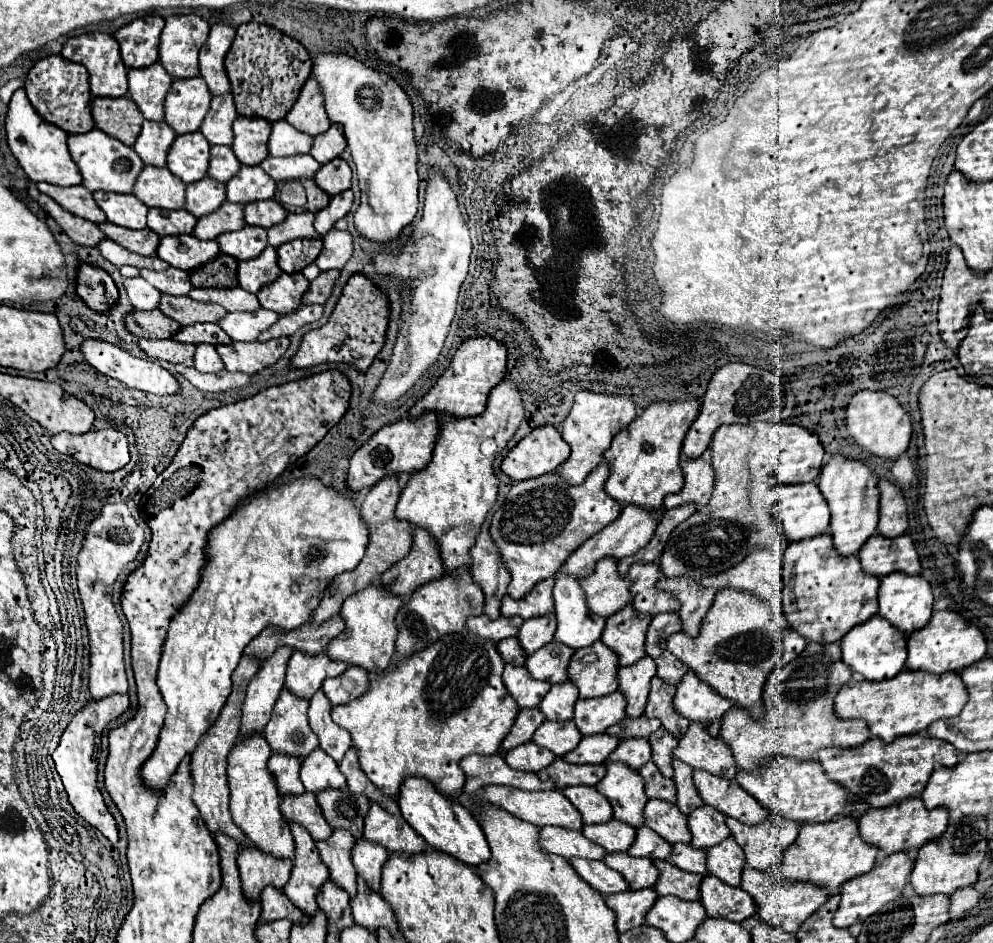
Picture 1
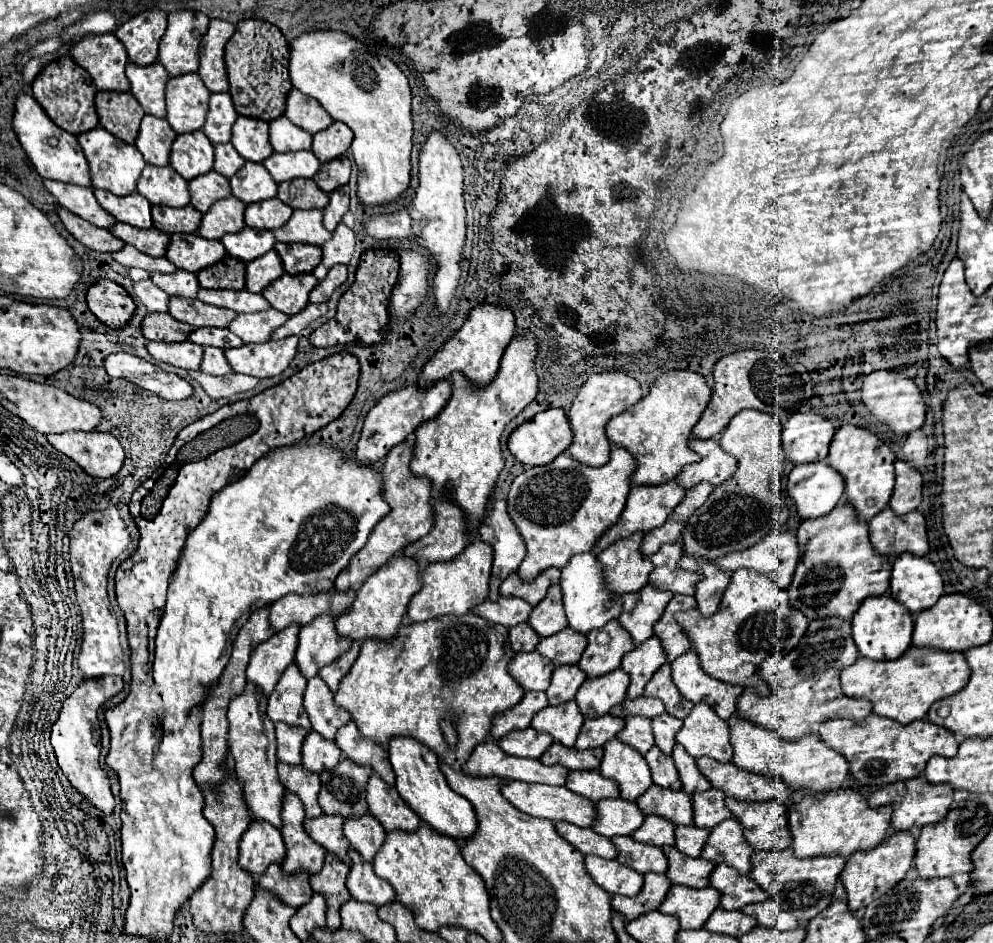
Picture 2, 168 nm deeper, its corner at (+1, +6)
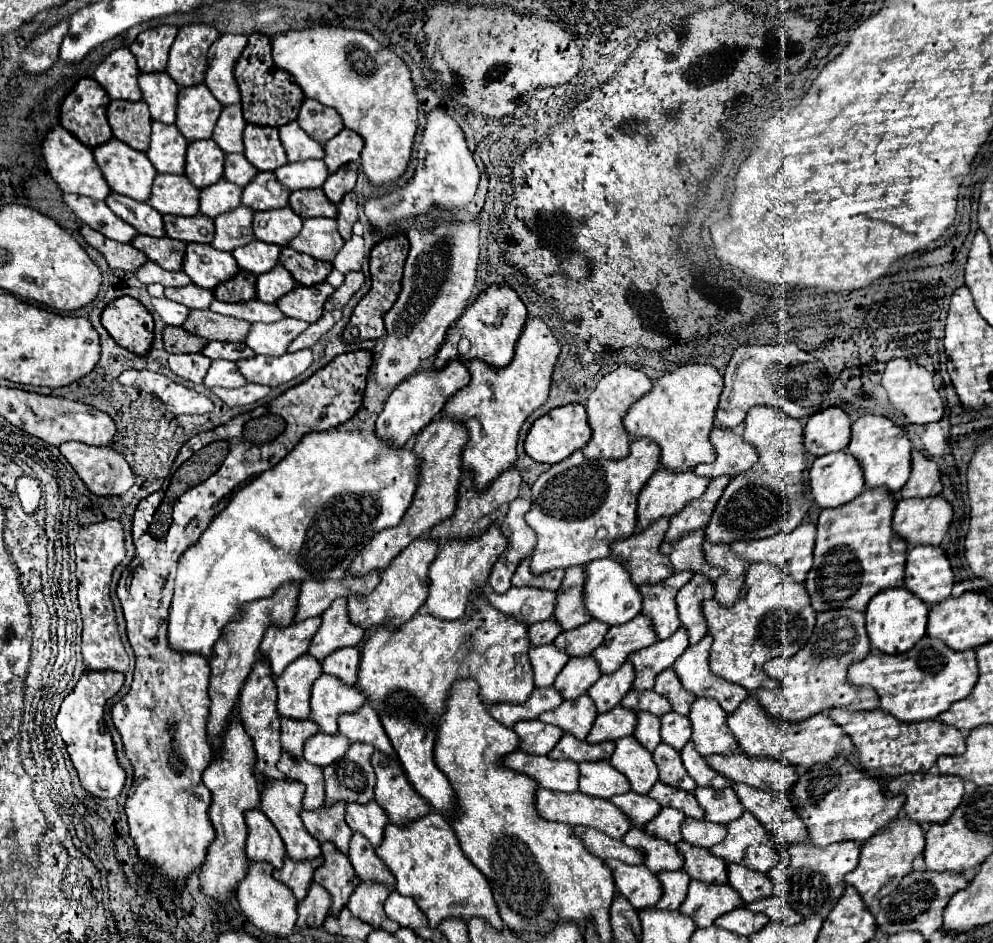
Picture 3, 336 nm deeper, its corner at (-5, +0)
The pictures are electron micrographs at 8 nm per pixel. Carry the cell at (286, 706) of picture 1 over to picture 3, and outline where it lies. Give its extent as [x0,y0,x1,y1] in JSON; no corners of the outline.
[277,654,323,720]

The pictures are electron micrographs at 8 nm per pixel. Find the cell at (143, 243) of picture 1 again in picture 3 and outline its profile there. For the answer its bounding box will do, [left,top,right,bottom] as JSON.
[131,234,187,272]

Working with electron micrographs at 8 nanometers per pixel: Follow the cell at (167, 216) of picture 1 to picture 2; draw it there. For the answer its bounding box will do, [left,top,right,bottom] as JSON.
[151,206,203,234]

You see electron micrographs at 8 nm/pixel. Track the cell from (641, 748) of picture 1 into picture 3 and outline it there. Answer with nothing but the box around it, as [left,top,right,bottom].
[633,712,661,752]

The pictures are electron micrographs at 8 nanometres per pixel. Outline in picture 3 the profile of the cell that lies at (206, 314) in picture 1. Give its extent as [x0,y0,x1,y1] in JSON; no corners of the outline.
[183,310,251,342]

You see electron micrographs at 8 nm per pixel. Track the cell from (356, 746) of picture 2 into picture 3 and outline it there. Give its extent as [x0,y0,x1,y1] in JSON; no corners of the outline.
[339,700,395,758]

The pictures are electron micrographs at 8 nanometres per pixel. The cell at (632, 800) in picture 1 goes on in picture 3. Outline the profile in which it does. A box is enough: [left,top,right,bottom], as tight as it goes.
[611,736,659,794]

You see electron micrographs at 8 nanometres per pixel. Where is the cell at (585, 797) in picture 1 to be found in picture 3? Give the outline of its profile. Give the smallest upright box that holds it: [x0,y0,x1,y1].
[579,762,631,798]

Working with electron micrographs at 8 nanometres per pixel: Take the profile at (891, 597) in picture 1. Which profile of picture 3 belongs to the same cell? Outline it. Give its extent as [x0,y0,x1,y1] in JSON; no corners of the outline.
[905,544,955,606]

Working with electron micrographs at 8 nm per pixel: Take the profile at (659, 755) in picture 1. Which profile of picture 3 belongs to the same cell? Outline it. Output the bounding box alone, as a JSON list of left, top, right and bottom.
[661,712,691,750]

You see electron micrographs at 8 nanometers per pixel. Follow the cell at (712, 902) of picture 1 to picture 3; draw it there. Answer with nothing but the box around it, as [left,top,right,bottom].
[729,864,773,904]

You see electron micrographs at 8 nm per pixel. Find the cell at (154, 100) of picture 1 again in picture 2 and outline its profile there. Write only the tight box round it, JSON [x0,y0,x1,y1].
[125,62,169,116]

